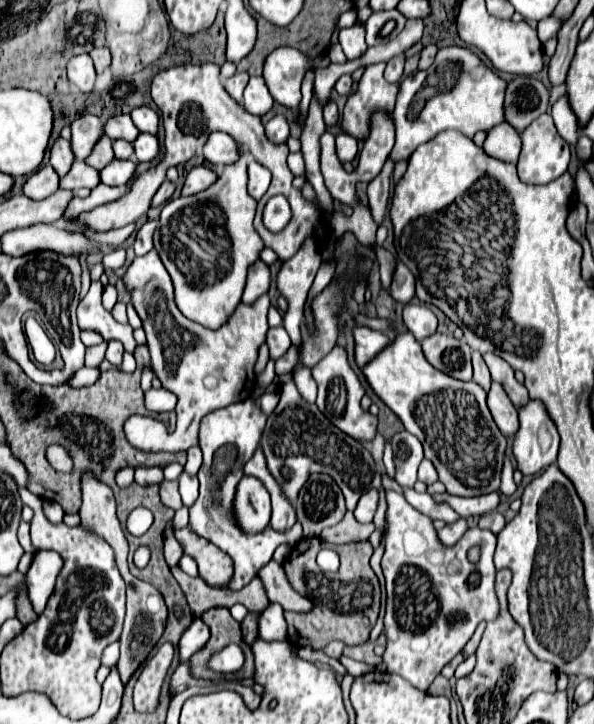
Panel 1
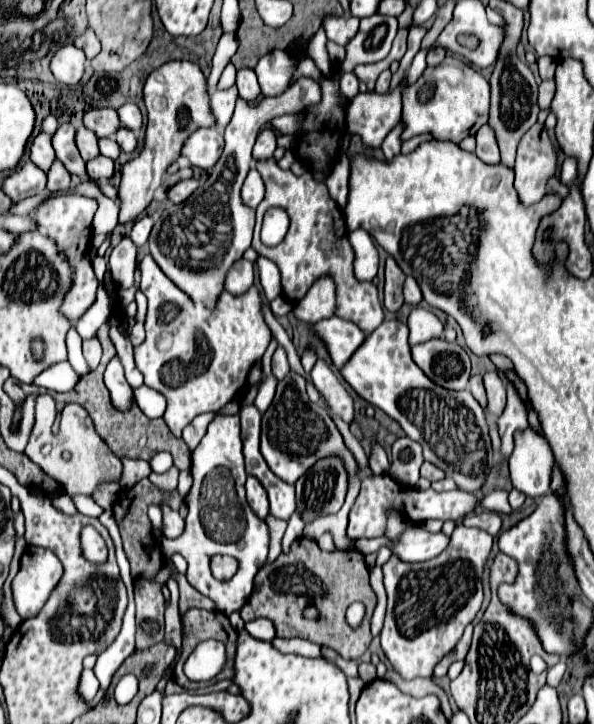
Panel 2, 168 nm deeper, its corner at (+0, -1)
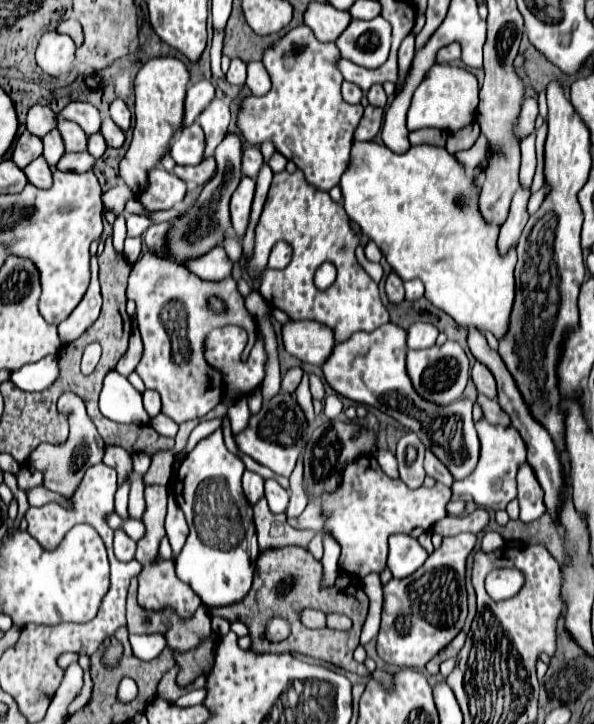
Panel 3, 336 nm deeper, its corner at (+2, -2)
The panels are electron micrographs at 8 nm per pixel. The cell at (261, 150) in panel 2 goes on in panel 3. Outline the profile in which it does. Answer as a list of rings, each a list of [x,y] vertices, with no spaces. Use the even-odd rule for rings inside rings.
[[[247,146],[243,152],[243,174],[249,178],[257,178],[259,168],[263,166],[263,154],[259,150],[259,146]]]

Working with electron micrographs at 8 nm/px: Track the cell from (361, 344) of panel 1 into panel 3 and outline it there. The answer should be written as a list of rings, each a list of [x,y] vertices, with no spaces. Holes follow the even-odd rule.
[[[313,320],[287,322],[283,326],[283,342],[289,354],[315,366],[325,364],[325,358],[329,358],[333,346],[337,344],[333,330]]]

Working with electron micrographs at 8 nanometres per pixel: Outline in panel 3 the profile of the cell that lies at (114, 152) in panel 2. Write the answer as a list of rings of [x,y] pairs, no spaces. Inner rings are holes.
[[[91,134],[91,136],[89,136],[87,152],[89,152],[93,158],[101,158],[105,150],[107,150],[107,142],[105,142],[105,138],[101,138],[101,134]]]

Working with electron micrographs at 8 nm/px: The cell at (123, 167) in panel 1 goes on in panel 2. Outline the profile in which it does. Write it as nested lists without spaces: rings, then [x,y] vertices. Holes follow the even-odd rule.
[[[97,155],[93,159],[89,159],[85,163],[85,169],[87,169],[87,175],[91,179],[109,179],[113,177],[115,169],[113,169],[113,161],[109,157],[103,157],[103,155]]]

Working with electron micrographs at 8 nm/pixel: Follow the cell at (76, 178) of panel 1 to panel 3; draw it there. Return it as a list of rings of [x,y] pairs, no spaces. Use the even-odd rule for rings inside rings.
[[[37,158],[33,160],[25,170],[23,170],[29,178],[29,182],[37,188],[49,188],[53,184],[53,176],[51,176],[51,170],[49,170],[49,164],[45,162],[45,158]]]

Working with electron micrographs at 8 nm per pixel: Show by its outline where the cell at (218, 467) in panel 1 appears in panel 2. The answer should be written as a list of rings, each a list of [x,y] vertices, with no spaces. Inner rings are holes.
[[[239,415],[215,417],[209,423],[205,437],[191,453],[193,485],[185,497],[189,509],[185,531],[173,541],[159,541],[163,553],[181,553],[187,559],[187,581],[201,595],[209,597],[217,605],[217,611],[223,615],[231,615],[247,603],[253,591],[253,577],[265,565],[269,551],[267,523],[259,519],[249,505],[245,505],[243,489],[247,475],[243,467],[243,443],[239,433]],[[215,555],[235,557],[239,561],[239,575],[233,575],[229,581],[217,581],[209,569],[211,557]]]

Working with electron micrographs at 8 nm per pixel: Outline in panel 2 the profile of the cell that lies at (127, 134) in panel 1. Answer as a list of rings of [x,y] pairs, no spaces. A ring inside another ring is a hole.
[[[89,109],[83,115],[83,123],[97,137],[113,137],[115,129],[119,129],[119,115],[115,109]]]

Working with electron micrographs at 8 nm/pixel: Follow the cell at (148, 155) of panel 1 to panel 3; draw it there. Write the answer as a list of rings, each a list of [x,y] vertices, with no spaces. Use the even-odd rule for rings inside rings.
[[[105,118],[105,120],[103,120],[101,134],[103,134],[105,142],[107,142],[111,148],[121,148],[123,142],[125,142],[125,132],[123,132],[111,118]]]

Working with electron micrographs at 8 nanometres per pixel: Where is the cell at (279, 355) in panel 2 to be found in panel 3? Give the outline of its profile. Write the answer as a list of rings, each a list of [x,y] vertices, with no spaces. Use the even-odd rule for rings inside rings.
[[[295,366],[295,368],[289,368],[289,370],[285,372],[283,380],[281,380],[281,390],[283,390],[283,392],[295,392],[301,376],[303,376],[303,370],[301,370],[301,368],[297,368],[297,366]]]

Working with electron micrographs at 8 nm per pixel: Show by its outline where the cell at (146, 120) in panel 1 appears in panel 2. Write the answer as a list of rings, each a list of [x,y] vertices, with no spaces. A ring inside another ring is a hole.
[[[125,103],[125,105],[121,105],[121,107],[117,109],[117,115],[119,115],[121,123],[123,123],[127,129],[131,129],[131,131],[139,131],[139,129],[141,129],[143,119],[141,119],[141,111],[139,111],[137,105]]]

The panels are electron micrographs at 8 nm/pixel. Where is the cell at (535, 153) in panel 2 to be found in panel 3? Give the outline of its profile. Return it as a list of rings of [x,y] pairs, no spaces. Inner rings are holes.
[[[519,186],[517,192],[513,194],[513,202],[509,206],[509,216],[507,216],[505,224],[501,226],[501,234],[499,234],[499,242],[497,242],[501,254],[505,254],[511,246],[517,244],[521,230],[525,228],[525,224],[529,220],[529,214],[527,214],[529,196],[531,196],[531,188],[525,188],[525,186]]]

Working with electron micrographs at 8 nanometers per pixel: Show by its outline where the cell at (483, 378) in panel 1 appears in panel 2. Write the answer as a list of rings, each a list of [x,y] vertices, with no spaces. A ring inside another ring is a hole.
[[[479,375],[471,377],[469,381],[469,391],[473,393],[473,397],[477,397],[477,401],[481,403],[483,409],[487,409],[487,397],[485,397],[485,389],[483,389],[483,379]]]

